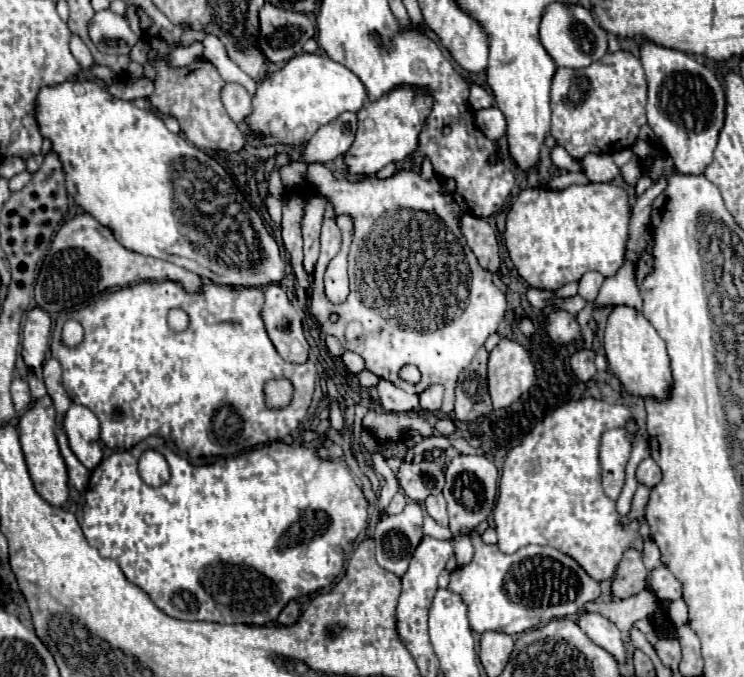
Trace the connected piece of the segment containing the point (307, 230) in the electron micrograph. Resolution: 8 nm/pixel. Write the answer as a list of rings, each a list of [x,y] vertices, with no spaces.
[[[308,193],[308,205],[306,215],[302,219],[302,235],[304,235],[304,269],[308,273],[314,271],[316,259],[318,259],[318,237],[320,237],[320,225],[324,219],[324,209],[328,201],[316,193]]]

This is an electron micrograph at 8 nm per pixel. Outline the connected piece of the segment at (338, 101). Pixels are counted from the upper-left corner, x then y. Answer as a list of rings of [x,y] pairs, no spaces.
[[[300,53],[292,57],[282,69],[266,73],[256,85],[252,97],[252,113],[244,119],[248,127],[248,143],[260,145],[304,145],[318,131],[320,125],[330,123],[344,111],[356,113],[366,101],[362,81],[344,65],[318,53]]]

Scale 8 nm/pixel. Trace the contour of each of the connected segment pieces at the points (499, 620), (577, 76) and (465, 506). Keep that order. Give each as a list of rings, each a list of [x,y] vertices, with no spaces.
[[[474,537],[474,549],[474,559],[450,573],[448,589],[466,603],[468,621],[476,633],[524,633],[546,625],[550,619],[576,615],[584,603],[600,597],[598,581],[554,547],[526,545],[514,555],[504,555],[496,545],[484,545],[480,537]]]
[[[628,51],[606,53],[600,61],[584,69],[566,69],[558,67],[552,79],[552,135],[558,145],[562,145],[574,159],[582,159],[586,153],[616,153],[628,145],[634,145],[638,131],[646,125],[646,75],[638,57]]]
[[[458,455],[446,467],[446,485],[444,497],[448,503],[448,517],[450,517],[450,531],[470,531],[478,523],[486,521],[494,511],[498,491],[498,471],[496,467],[480,455]]]

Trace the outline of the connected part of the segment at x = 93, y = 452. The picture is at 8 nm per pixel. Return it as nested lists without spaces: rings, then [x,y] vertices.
[[[72,403],[70,409],[64,413],[62,429],[66,431],[72,453],[86,469],[92,471],[104,459],[104,453],[100,447],[98,417],[88,407]]]

